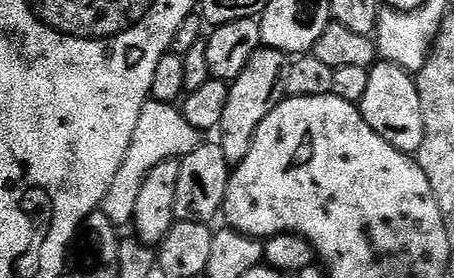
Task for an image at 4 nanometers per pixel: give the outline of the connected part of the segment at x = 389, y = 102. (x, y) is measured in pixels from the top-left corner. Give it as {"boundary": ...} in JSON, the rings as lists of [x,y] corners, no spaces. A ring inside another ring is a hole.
{"boundary":[[[376,62],[369,70],[369,86],[365,89],[365,97],[357,105],[365,117],[369,129],[377,133],[393,149],[415,157],[421,149],[421,141],[425,141],[425,117],[421,113],[421,97],[417,93],[415,75],[392,63]]]}

